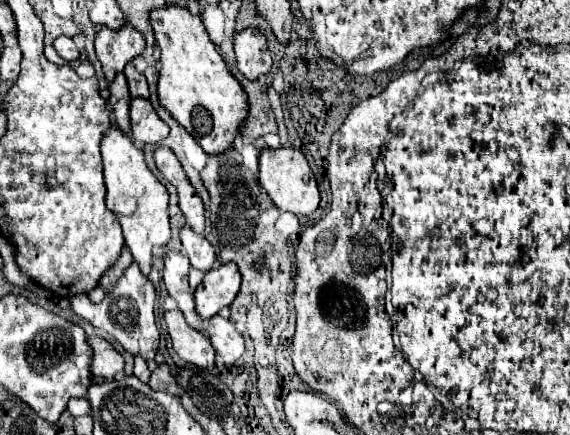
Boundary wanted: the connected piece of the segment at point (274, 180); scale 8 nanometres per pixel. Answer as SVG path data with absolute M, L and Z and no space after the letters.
M292 147L282 149L264 149L260 153L260 185L266 189L268 197L280 211L290 211L294 215L312 215L320 203L320 191L316 177L302 151Z

